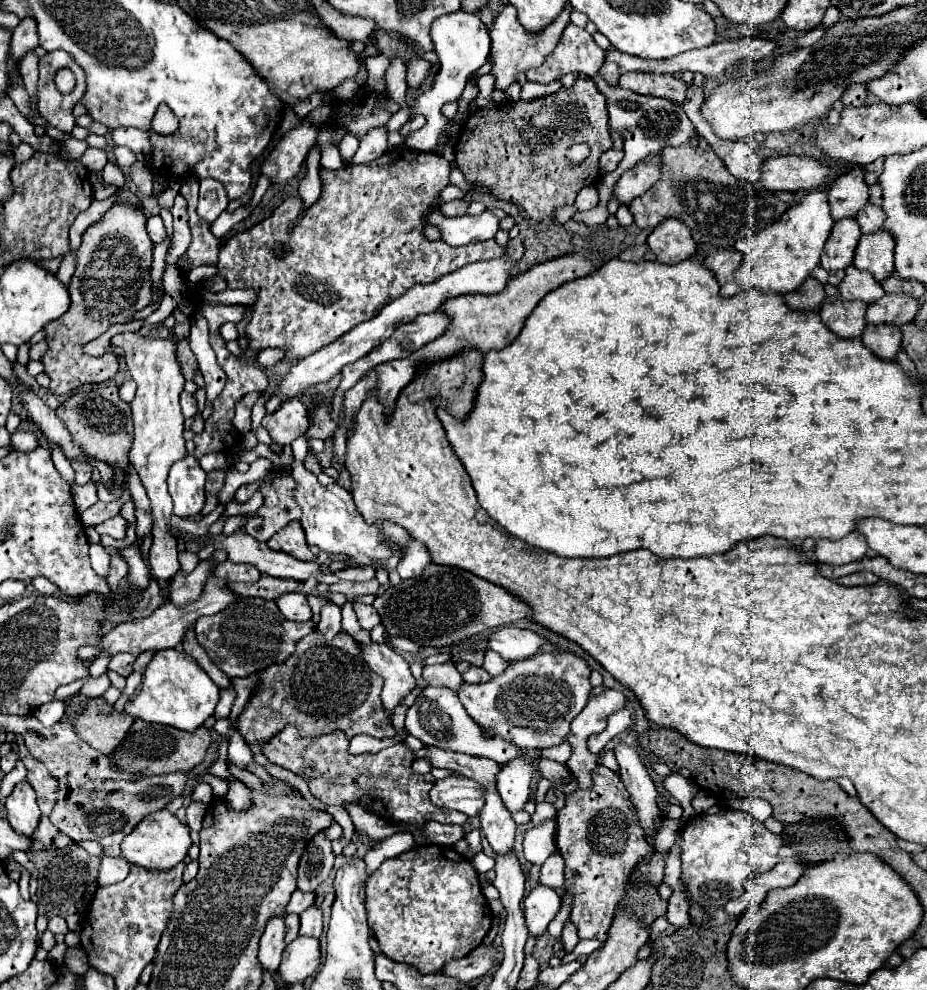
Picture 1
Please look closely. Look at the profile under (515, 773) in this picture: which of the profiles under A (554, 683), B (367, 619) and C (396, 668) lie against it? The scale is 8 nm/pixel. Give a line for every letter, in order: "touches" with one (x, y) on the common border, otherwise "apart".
A: touches (532, 749)
B: apart
C: apart

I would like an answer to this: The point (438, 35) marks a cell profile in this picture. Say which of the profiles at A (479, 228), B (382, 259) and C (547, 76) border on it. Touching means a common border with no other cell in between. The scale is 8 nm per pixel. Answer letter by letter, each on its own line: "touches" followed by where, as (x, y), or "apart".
A: apart
B: touches (416, 149)
C: apart

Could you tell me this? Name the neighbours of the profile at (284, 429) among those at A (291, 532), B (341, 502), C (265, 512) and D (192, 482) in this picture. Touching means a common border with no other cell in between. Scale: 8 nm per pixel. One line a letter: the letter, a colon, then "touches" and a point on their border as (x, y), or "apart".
A: apart
B: touches (297, 438)
C: apart
D: apart

